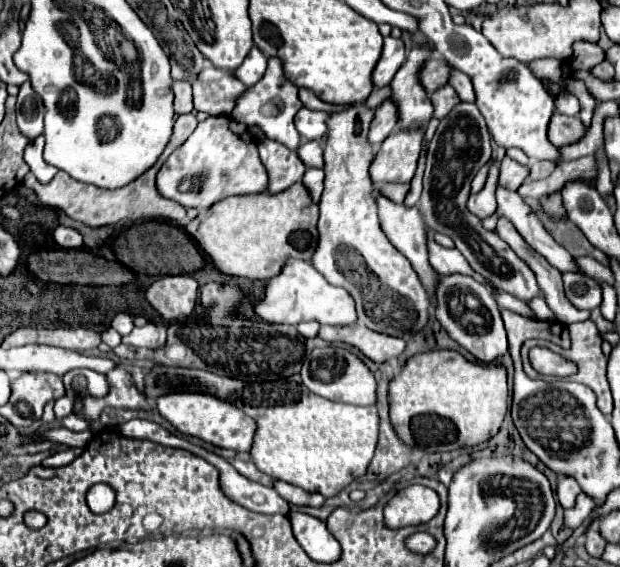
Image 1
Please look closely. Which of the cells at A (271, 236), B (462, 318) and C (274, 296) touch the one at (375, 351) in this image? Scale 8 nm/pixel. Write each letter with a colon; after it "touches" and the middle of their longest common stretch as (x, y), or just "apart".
A: apart
B: apart
C: touches (338, 325)

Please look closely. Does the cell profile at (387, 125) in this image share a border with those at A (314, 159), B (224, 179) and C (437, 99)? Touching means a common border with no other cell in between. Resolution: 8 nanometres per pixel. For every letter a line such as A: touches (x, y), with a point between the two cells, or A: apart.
A: apart
B: apart
C: apart

